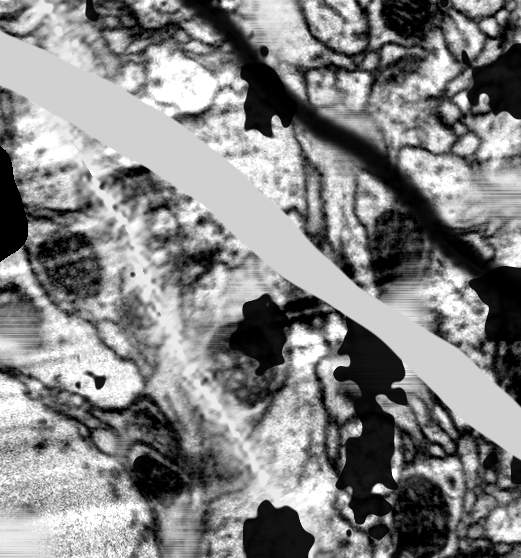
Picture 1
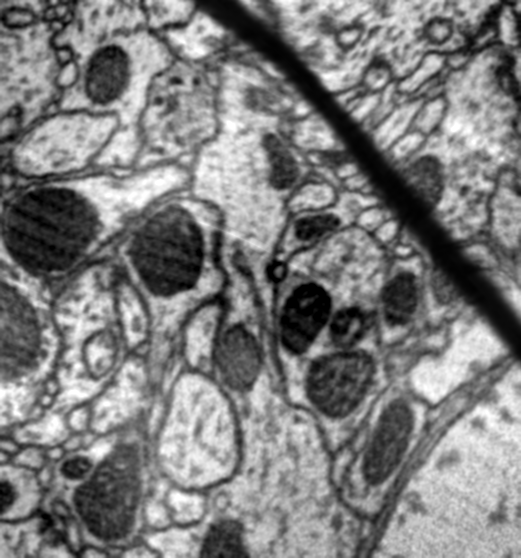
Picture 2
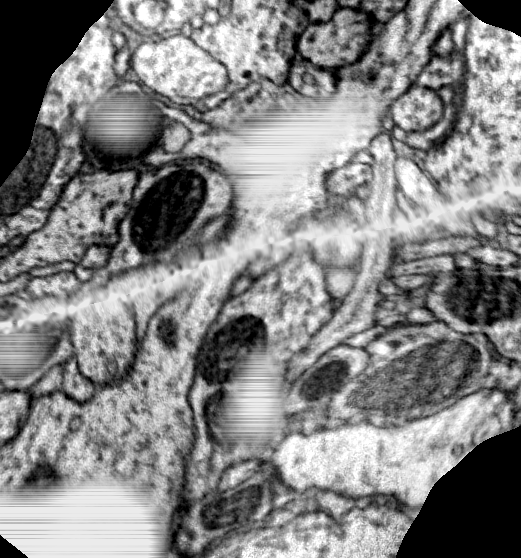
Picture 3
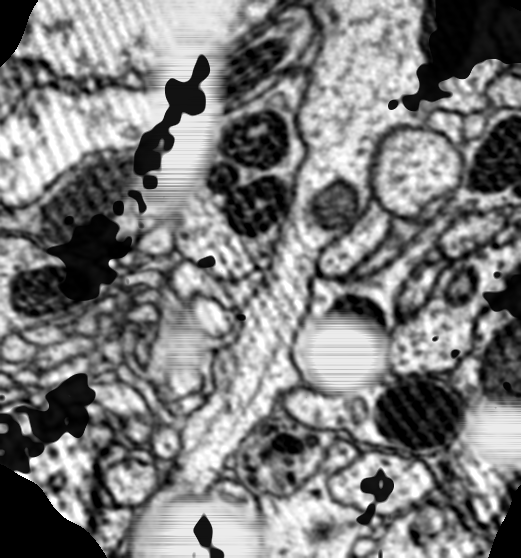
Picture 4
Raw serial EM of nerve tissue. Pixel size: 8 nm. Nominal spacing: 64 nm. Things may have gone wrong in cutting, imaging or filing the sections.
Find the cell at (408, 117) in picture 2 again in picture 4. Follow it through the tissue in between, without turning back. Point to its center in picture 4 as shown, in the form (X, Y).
(46, 357)

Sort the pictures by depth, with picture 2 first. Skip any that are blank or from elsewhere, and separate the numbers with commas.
2, 4, 3, 1

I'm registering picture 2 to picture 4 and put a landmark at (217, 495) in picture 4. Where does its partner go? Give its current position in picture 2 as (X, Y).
(203, 37)

